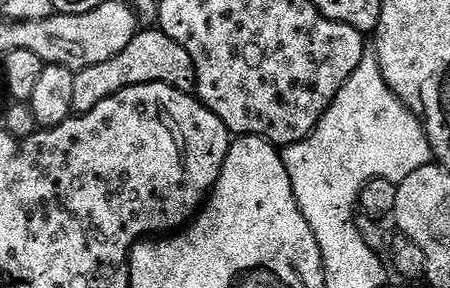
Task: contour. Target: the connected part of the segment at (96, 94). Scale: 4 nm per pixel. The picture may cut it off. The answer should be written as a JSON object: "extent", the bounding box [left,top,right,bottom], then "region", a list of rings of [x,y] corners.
{"extent":[72,29,196,115],"region":[[[159,29],[137,30],[130,45],[126,45],[122,53],[110,57],[110,61],[102,61],[102,65],[90,65],[76,72],[72,110],[75,114],[85,115],[90,113],[90,109],[94,109],[94,105],[114,97],[122,89],[147,83],[165,83],[189,93],[196,89],[196,70],[194,61],[190,61],[190,53],[186,53],[186,49],[178,45],[178,41],[166,37],[166,33]]]}

